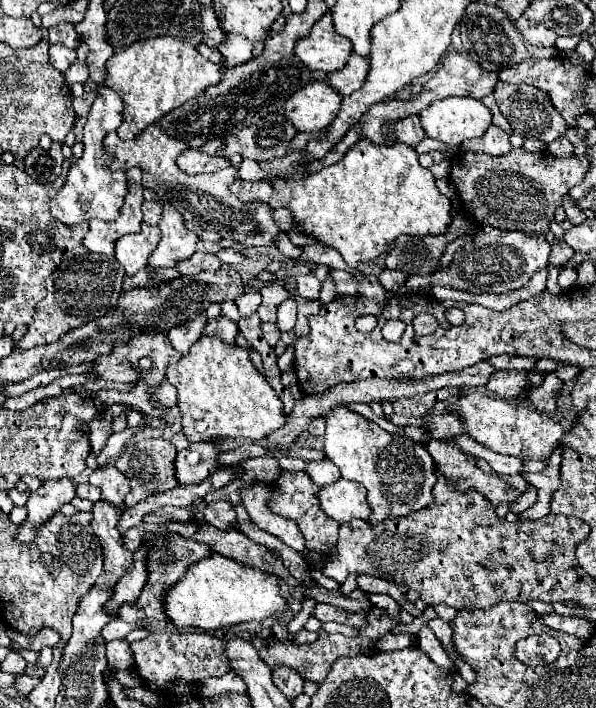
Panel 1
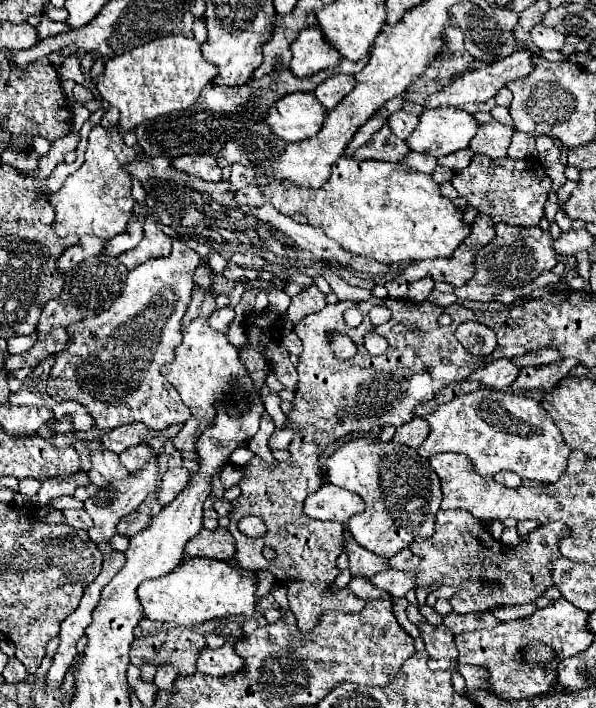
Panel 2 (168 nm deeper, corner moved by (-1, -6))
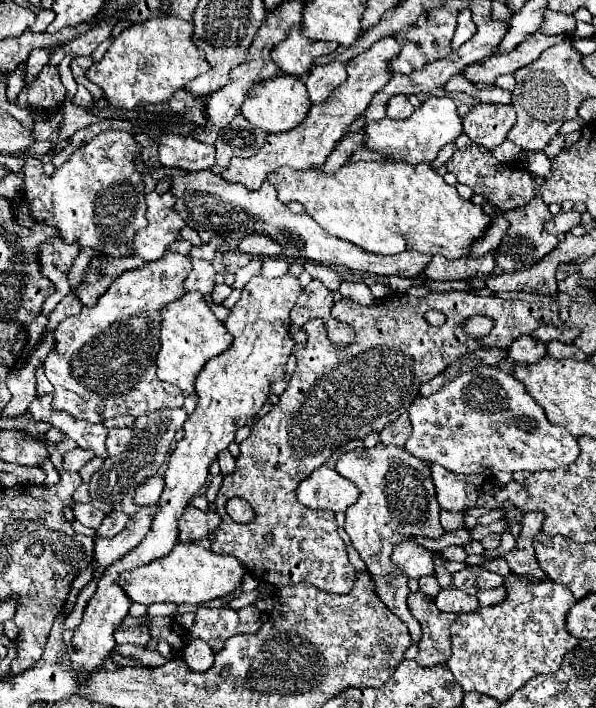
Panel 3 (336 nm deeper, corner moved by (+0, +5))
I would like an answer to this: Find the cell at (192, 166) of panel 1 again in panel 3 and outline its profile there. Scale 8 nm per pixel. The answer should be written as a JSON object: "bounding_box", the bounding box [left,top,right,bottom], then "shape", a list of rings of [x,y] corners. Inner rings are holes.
{"bounding_box":[159,135,215,171],"shape":[[[165,135],[159,141],[159,161],[165,167],[181,167],[187,171],[213,169],[215,147],[205,145],[193,137]]]}

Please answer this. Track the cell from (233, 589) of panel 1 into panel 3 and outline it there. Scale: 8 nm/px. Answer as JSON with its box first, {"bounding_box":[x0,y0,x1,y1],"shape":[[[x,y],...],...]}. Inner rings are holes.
{"bounding_box":[119,543,247,605],"shape":[[[177,543],[167,557],[161,557],[149,565],[143,565],[133,571],[125,571],[119,577],[119,585],[129,593],[129,597],[143,605],[153,603],[175,603],[175,605],[199,605],[219,597],[233,595],[245,577],[247,569],[237,557],[217,555],[209,549],[191,543]]]}

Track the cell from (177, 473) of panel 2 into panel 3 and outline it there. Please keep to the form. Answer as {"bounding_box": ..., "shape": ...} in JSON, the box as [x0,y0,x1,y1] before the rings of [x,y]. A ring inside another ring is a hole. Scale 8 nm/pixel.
{"bounding_box":[135,475,165,505],"shape":[[[161,475],[145,479],[135,491],[135,503],[137,505],[155,505],[163,493],[163,487],[165,487],[165,479]]]}

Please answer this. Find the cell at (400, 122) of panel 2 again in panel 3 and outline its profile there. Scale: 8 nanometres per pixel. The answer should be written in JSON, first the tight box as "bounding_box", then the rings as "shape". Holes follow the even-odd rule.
{"bounding_box":[387,95,415,119],"shape":[[[395,95],[389,99],[389,105],[387,105],[389,119],[407,119],[413,111],[415,111],[415,107],[409,103],[409,99],[405,95]]]}

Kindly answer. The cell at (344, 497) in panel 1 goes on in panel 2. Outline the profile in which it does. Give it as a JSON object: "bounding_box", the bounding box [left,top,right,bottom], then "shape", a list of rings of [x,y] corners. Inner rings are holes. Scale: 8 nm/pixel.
{"bounding_box":[304,484,364,524],"shape":[[[322,484],[318,492],[310,494],[304,500],[304,514],[314,520],[334,520],[344,524],[352,514],[358,514],[362,510],[364,500],[358,494],[334,484]]]}

